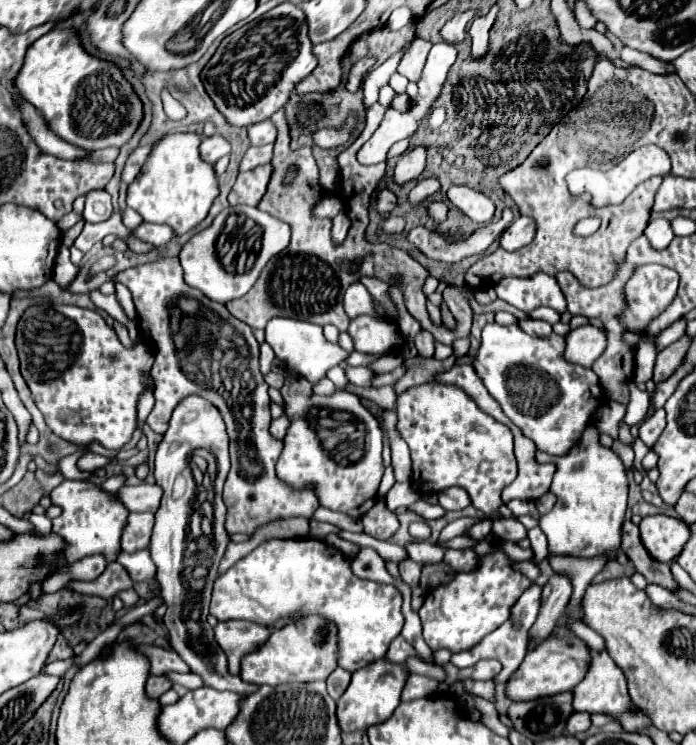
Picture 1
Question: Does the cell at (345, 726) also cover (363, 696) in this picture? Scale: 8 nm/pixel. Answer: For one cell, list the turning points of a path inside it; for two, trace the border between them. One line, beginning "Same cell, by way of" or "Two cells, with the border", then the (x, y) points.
Same cell, by way of (355, 712)

